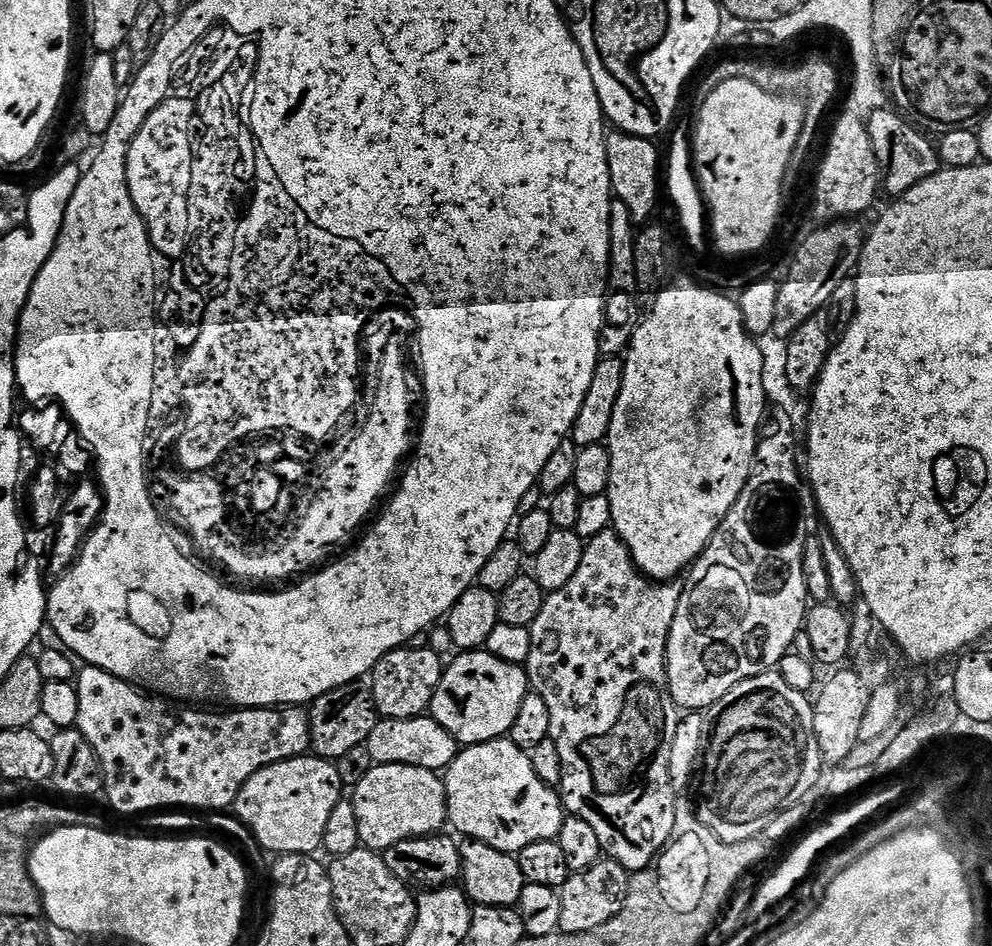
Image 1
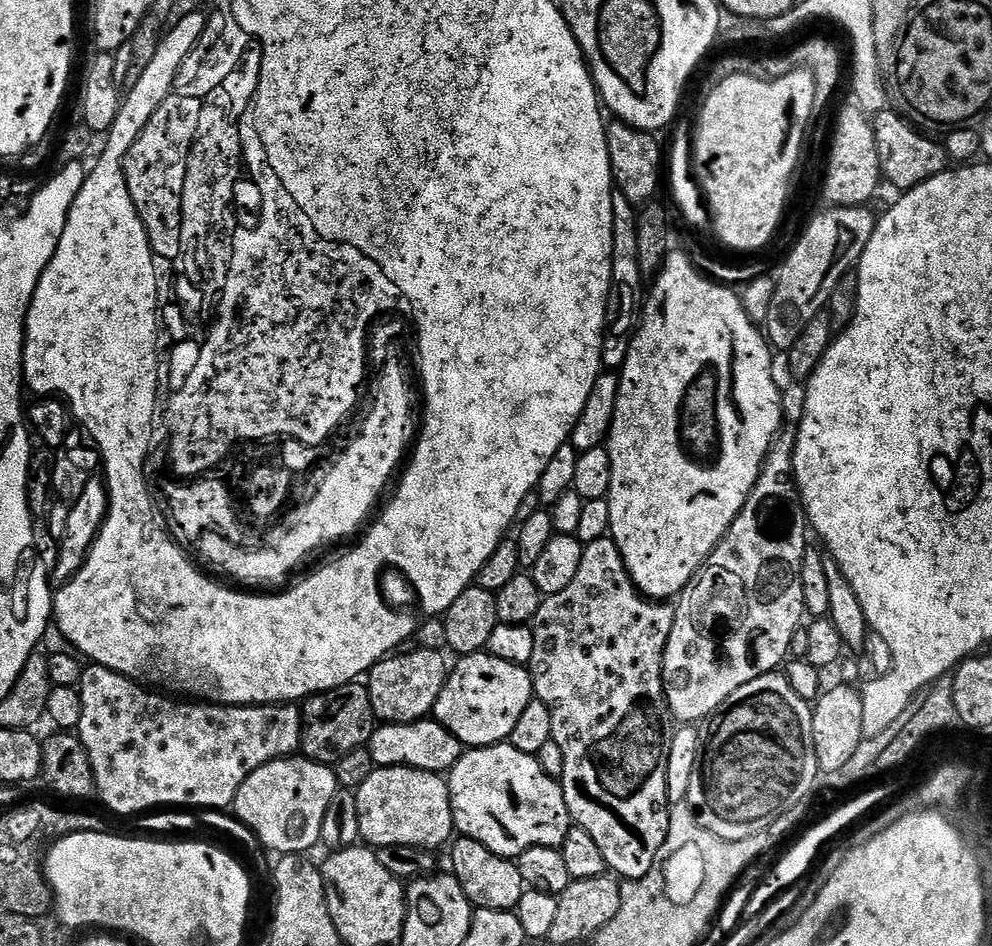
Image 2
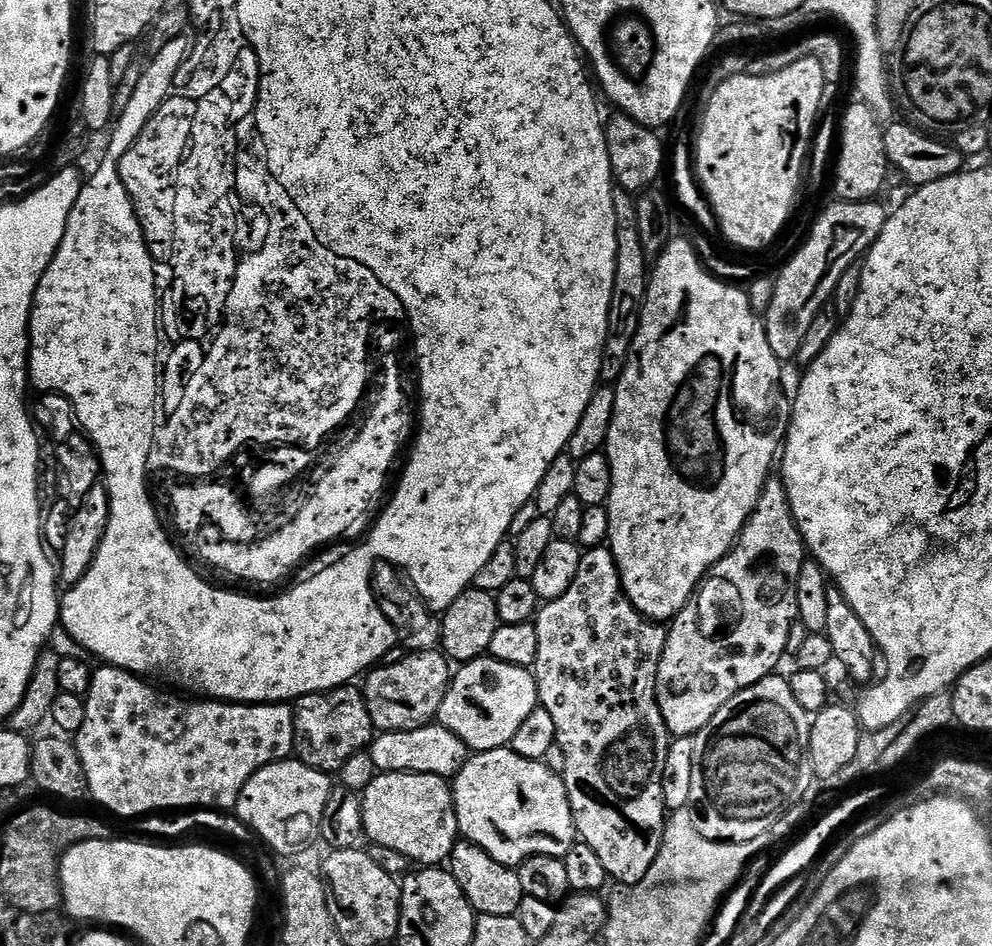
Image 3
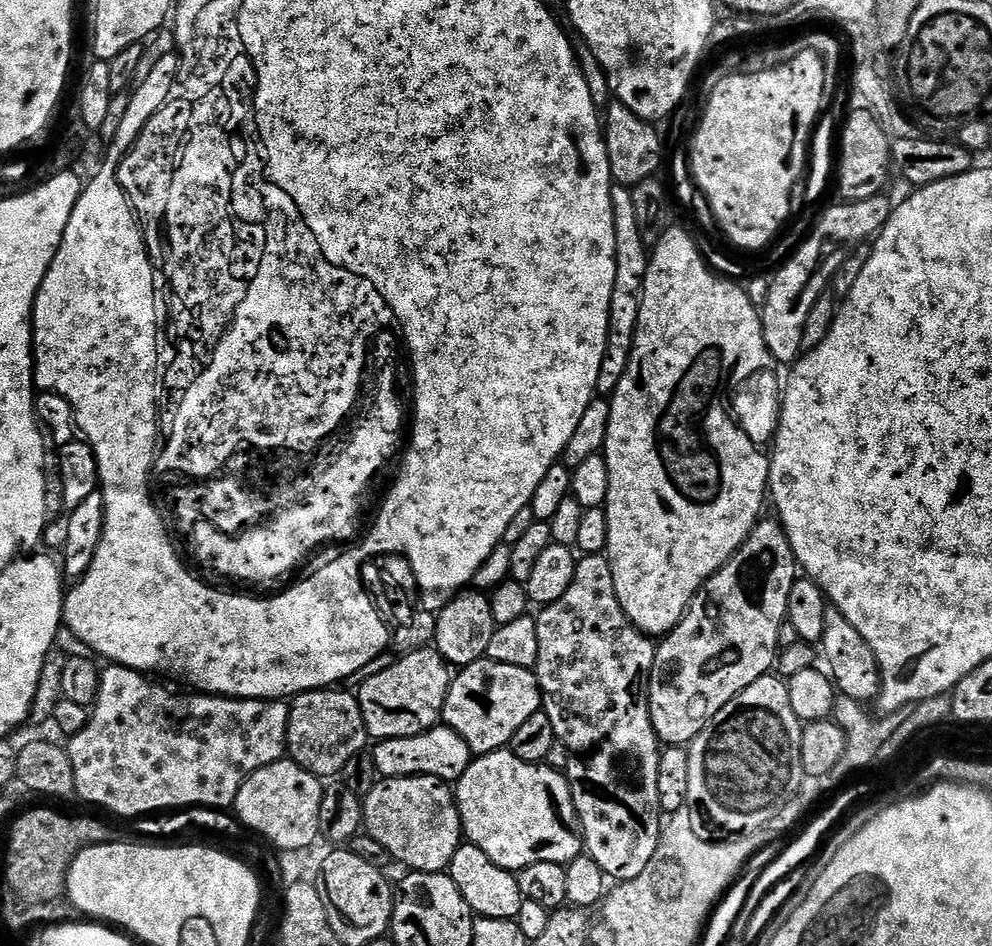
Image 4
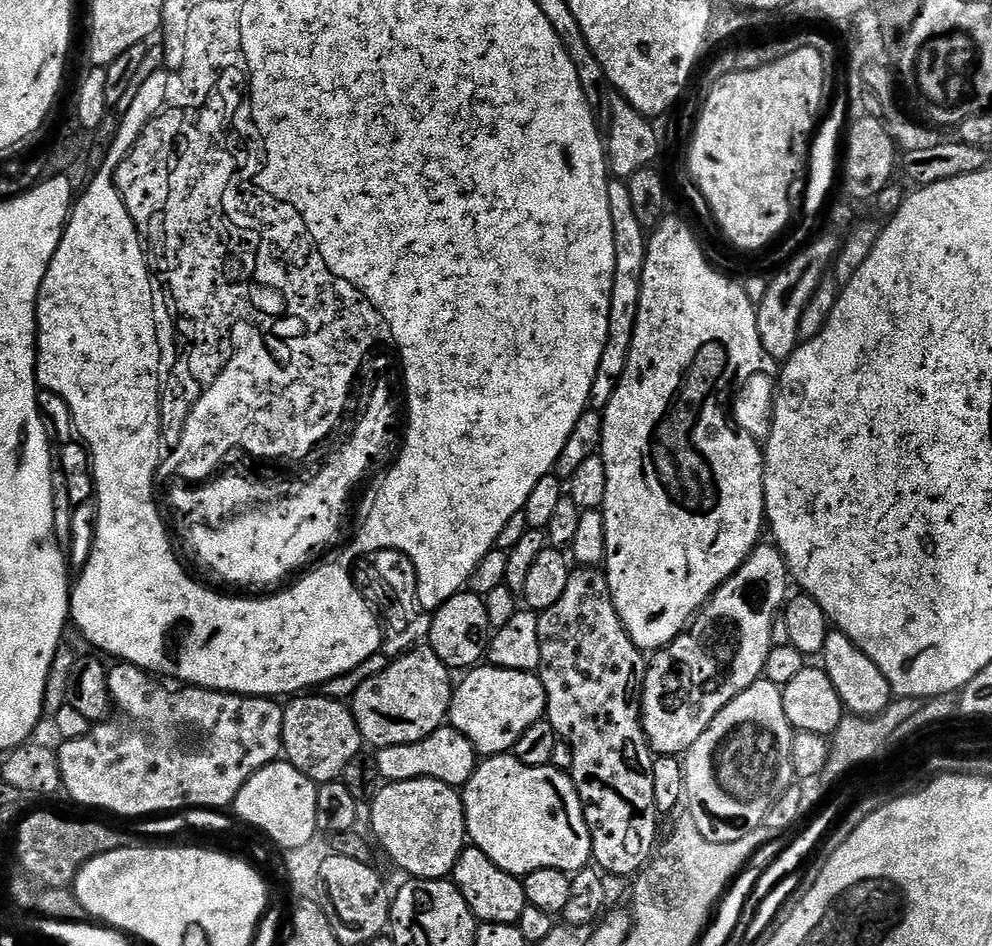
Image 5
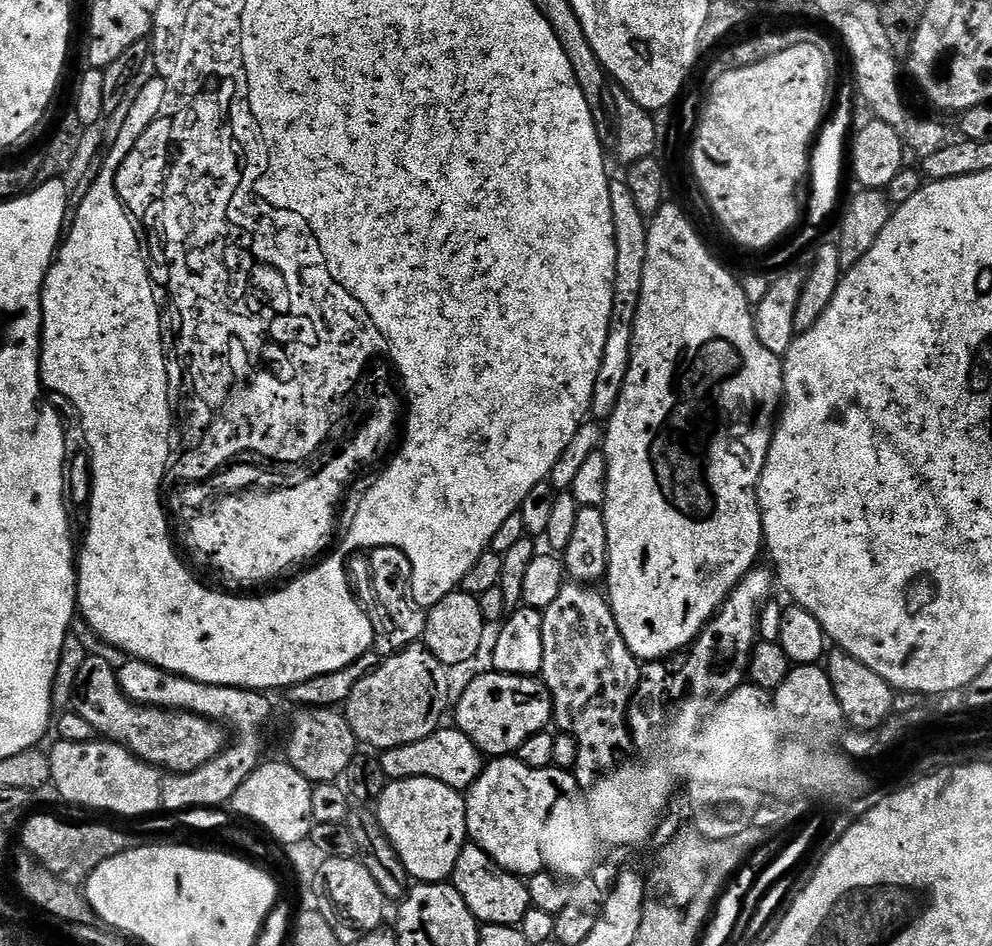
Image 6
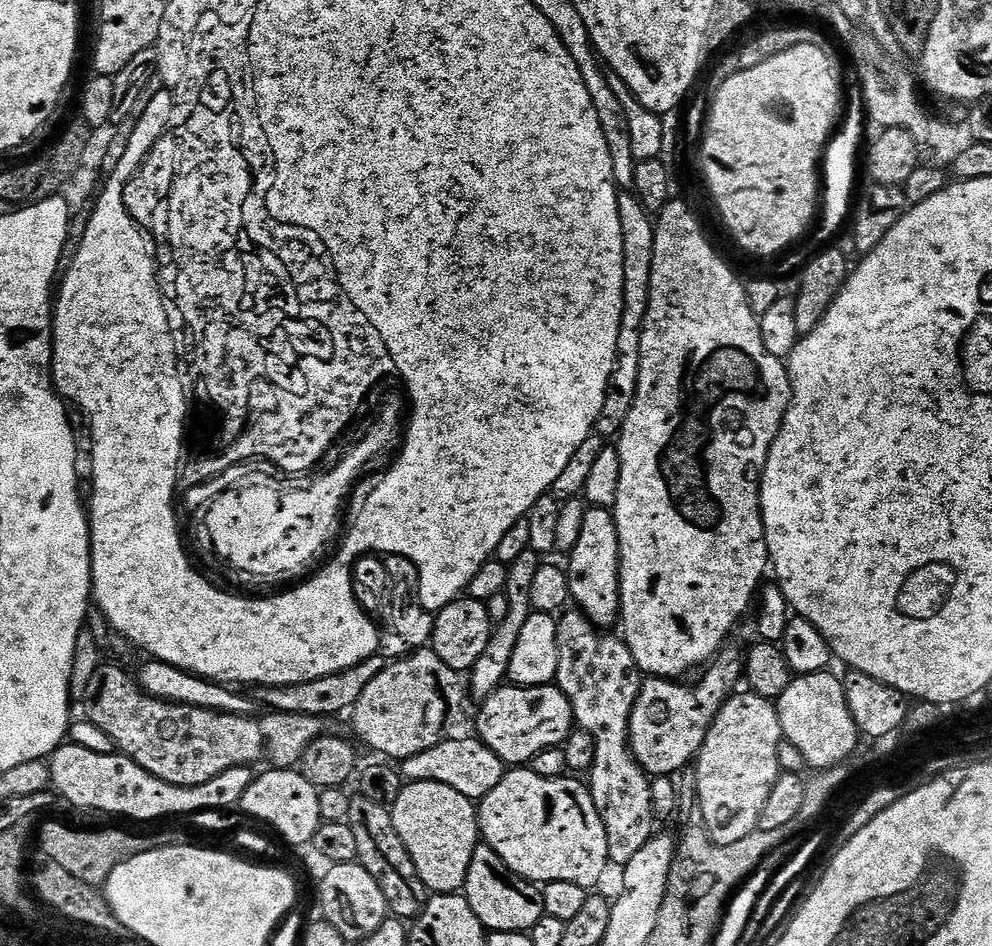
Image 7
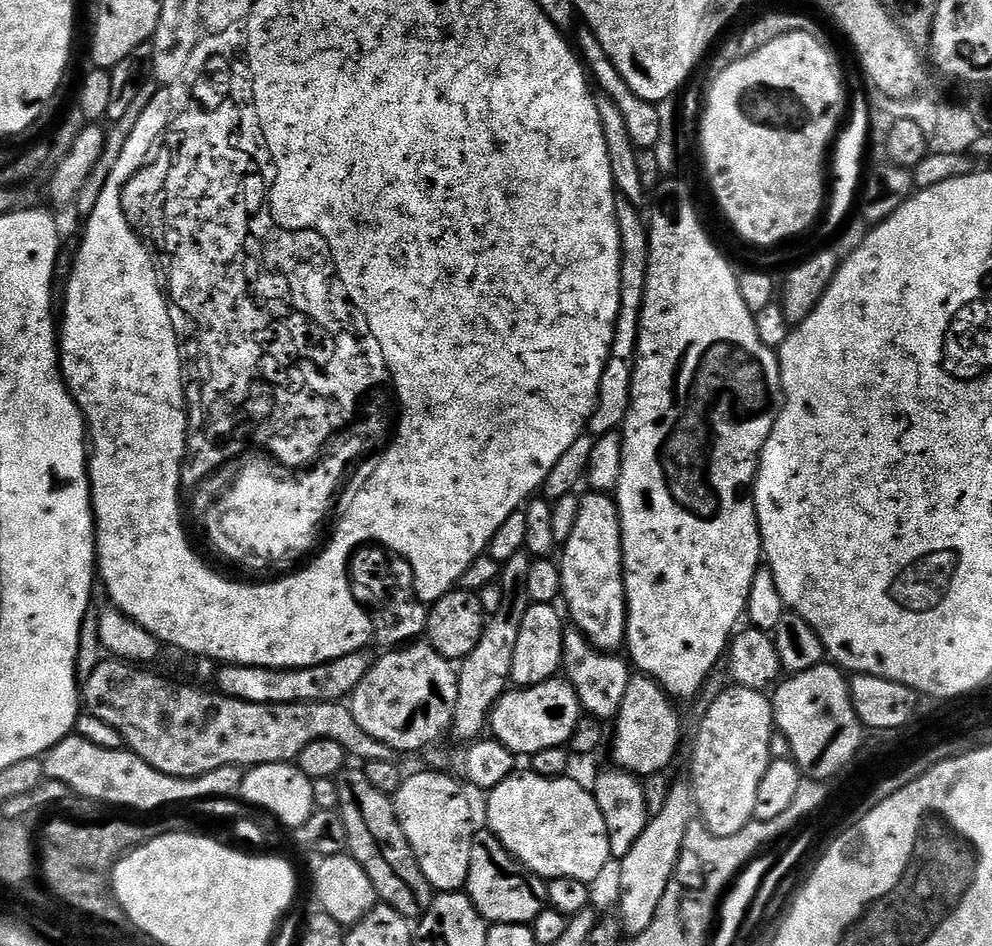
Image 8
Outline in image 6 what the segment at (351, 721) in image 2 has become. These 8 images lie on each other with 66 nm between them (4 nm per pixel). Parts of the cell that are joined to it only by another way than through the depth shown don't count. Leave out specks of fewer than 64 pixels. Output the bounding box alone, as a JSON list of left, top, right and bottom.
[287,707,358,786]

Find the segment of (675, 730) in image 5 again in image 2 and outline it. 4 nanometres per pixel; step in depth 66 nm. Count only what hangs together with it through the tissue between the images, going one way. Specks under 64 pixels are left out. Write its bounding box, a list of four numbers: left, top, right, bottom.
[664,427,806,726]

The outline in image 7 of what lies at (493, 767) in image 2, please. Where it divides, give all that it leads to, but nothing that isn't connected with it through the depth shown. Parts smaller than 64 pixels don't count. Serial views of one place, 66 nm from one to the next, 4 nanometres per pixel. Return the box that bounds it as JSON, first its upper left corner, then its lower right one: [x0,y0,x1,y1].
[479,766,610,890]

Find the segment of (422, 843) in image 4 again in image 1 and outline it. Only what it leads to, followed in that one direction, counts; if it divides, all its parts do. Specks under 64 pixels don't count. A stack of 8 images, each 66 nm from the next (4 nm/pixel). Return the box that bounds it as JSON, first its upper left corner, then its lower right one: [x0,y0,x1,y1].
[350,764,448,850]

